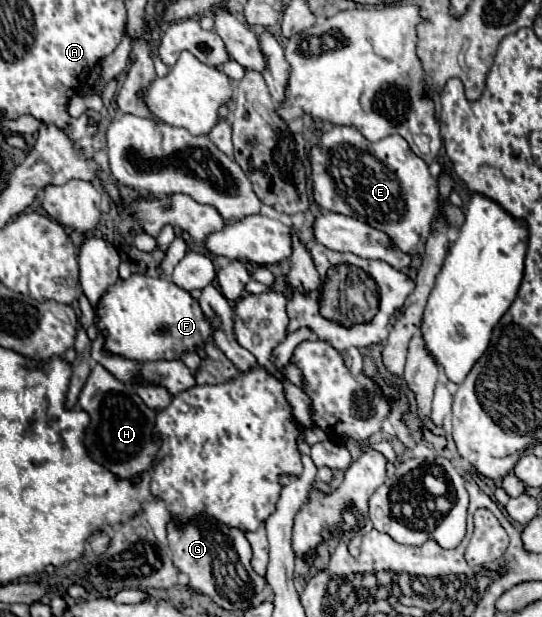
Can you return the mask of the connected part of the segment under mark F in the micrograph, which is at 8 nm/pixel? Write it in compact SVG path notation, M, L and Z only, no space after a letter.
M131 275L127 281L119 279L115 287L103 295L97 317L97 327L107 331L105 349L137 361L179 359L181 353L201 349L213 335L211 319L187 291L167 279L147 275Z

